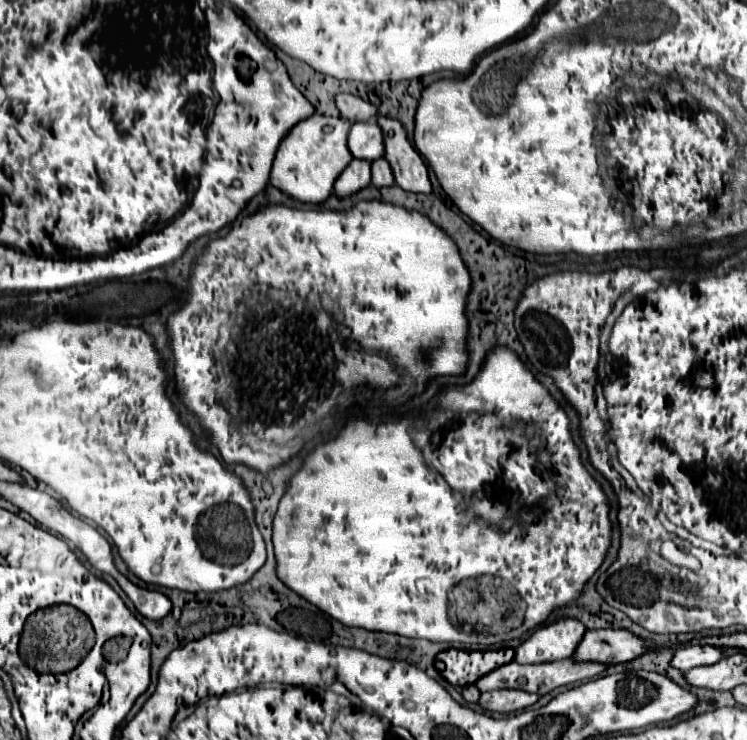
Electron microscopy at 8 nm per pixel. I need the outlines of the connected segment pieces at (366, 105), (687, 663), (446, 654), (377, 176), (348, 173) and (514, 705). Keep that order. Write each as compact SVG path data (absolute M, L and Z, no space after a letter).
M338 94L336 108L340 110L340 116L346 118L348 122L370 122L378 114L378 108L374 104L354 94Z
M690 644L690 646L676 650L676 654L672 658L672 666L682 672L688 672L688 670L702 666L702 664L716 664L718 660L722 660L722 652L724 650L720 646Z
M448 648L436 656L436 668L438 672L454 686L468 686L474 684L484 674L508 664L514 660L512 648L502 650L456 650Z
M378 158L376 162L372 162L372 184L374 186L392 186L394 184L392 170L390 170L386 158Z
M354 158L350 166L336 178L334 188L336 188L336 194L346 196L362 190L368 184L370 184L370 162Z
M502 688L502 690L492 690L484 692L480 696L480 706L490 712L518 712L522 708L532 706L538 700L538 694L524 692L524 690L514 690L514 688Z

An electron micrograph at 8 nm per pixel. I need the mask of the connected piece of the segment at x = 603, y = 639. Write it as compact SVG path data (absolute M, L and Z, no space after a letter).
M588 630L574 652L576 660L594 660L604 664L630 662L642 656L648 646L628 630Z

